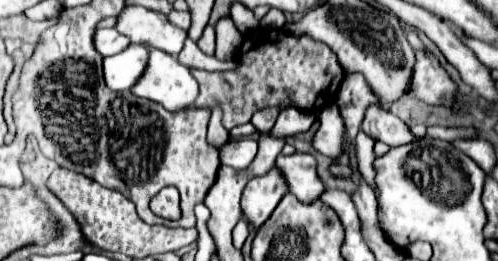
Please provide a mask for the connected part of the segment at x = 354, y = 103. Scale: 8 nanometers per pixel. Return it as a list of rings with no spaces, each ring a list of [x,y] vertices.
[[[346,74],[346,80],[342,80],[342,88],[338,90],[336,104],[342,108],[342,118],[346,120],[350,140],[354,138],[354,132],[360,130],[366,108],[378,102],[378,96],[372,92],[362,74]]]

